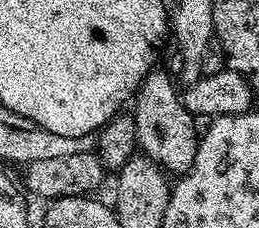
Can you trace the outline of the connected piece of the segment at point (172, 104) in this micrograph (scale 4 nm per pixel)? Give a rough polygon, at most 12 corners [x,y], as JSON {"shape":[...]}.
{"shape":[[168,69],[135,95],[137,144],[173,176],[195,160],[198,119]]}

